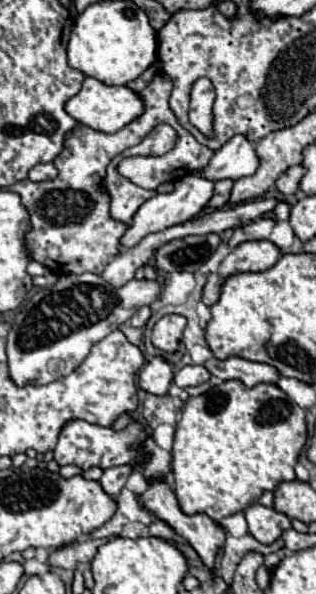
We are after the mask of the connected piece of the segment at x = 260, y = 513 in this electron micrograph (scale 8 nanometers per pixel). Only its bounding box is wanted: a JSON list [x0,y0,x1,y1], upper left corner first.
[245,504,291,544]

